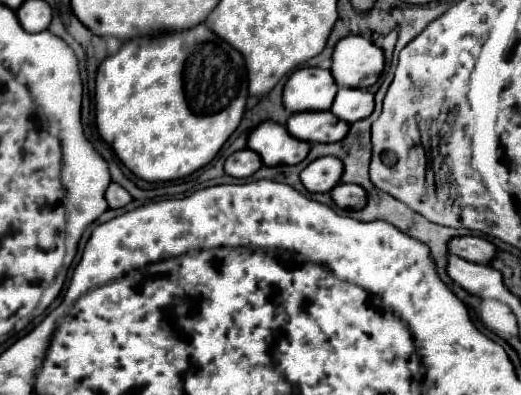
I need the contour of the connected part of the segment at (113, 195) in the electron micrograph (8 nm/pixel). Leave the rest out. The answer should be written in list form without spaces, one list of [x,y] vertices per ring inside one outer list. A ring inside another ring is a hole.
[[[110,183],[108,189],[106,189],[106,201],[108,201],[108,205],[110,205],[112,209],[118,209],[118,207],[128,205],[128,203],[132,201],[132,197],[130,197],[130,193],[128,193],[124,187],[120,187],[118,183]]]

